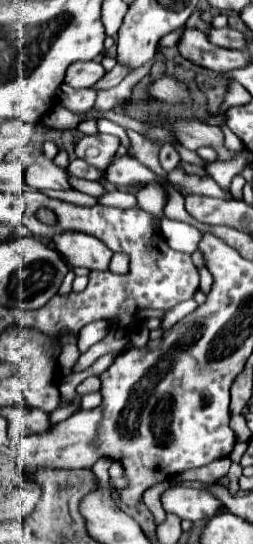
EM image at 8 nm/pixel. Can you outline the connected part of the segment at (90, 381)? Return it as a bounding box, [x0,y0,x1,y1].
[79,378,101,396]

